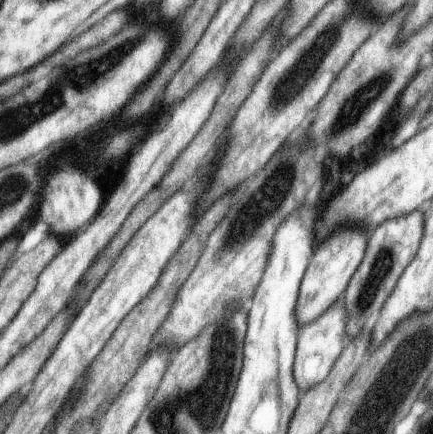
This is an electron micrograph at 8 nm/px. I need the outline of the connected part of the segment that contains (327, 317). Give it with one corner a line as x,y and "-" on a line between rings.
341,299
337,300
317,321
303,325
298,332
293,374
300,394
323,382
335,361
341,356
349,338
346,336
346,310

